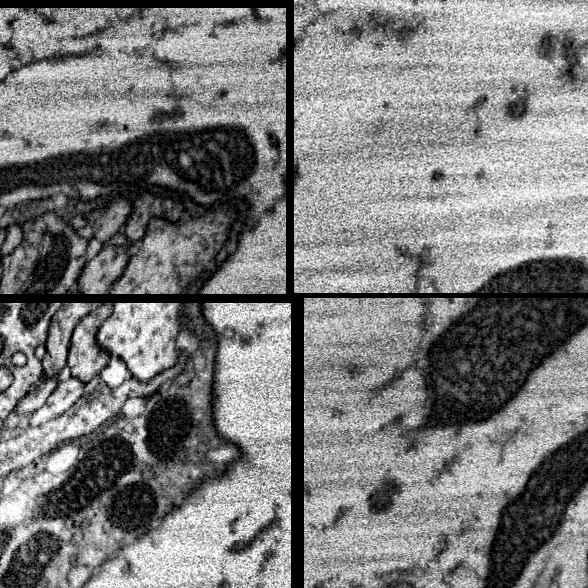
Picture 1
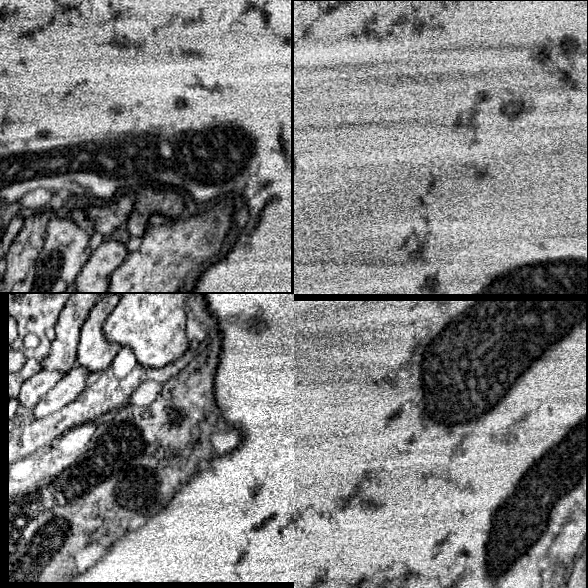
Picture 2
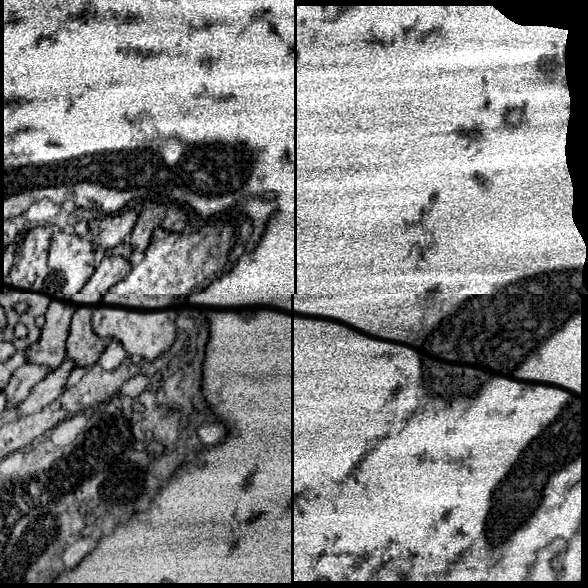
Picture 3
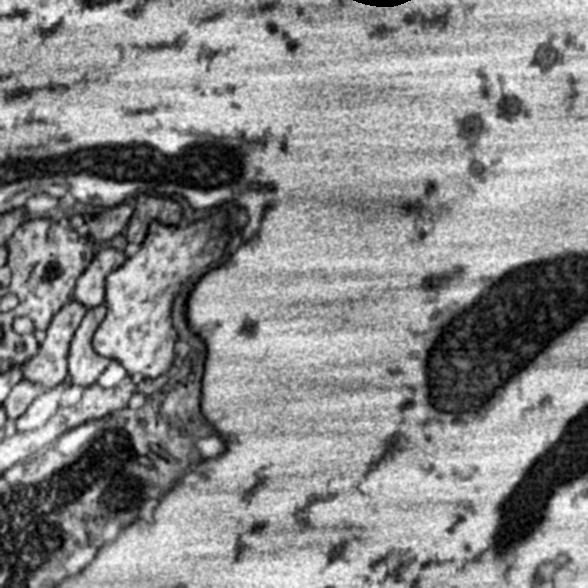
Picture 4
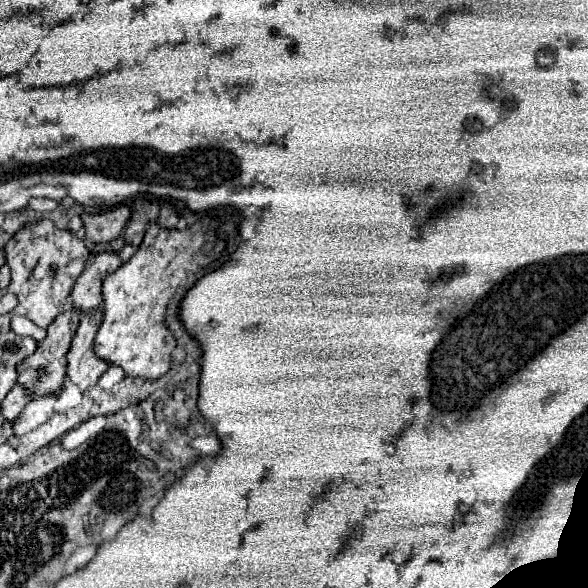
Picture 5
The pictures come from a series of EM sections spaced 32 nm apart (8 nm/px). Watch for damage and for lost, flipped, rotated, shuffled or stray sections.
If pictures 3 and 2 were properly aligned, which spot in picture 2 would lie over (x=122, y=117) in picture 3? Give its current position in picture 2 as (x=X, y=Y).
(x=116, y=107)

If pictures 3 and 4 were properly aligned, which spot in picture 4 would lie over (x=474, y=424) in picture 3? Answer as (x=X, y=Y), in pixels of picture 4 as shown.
(x=479, y=440)

